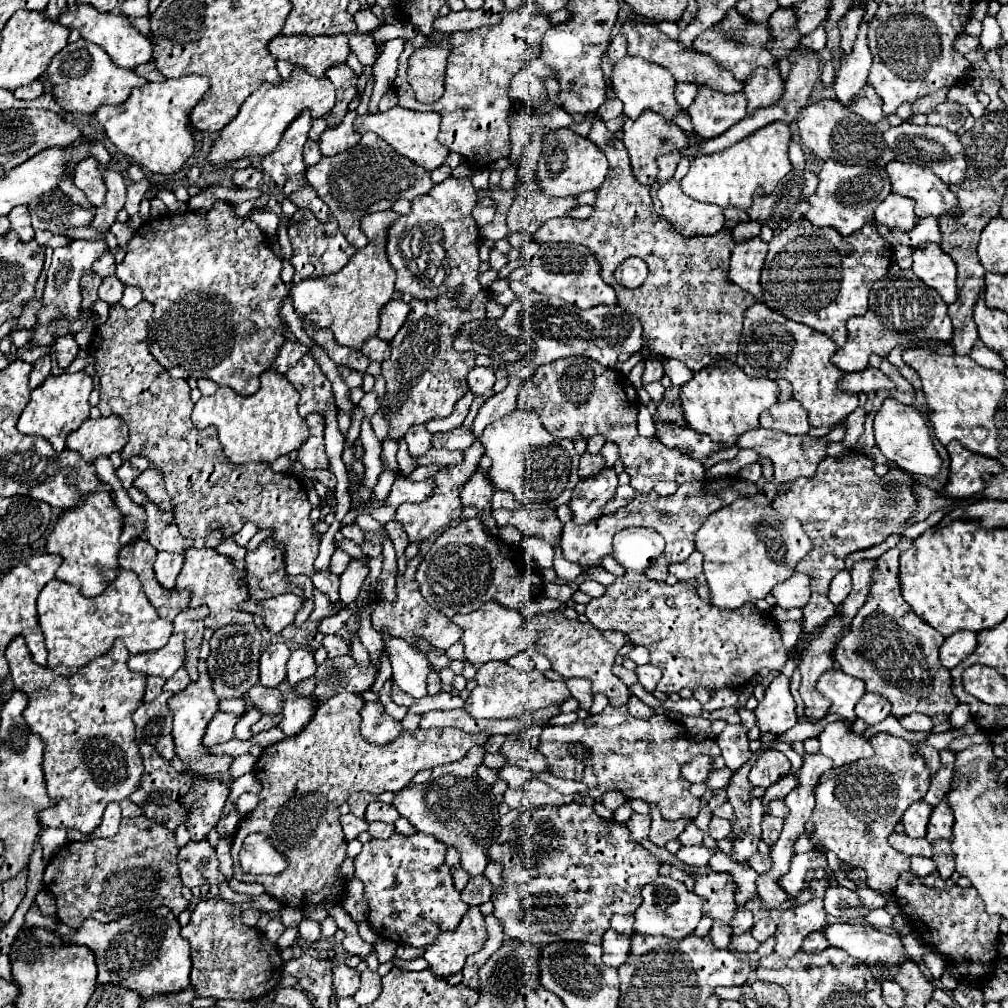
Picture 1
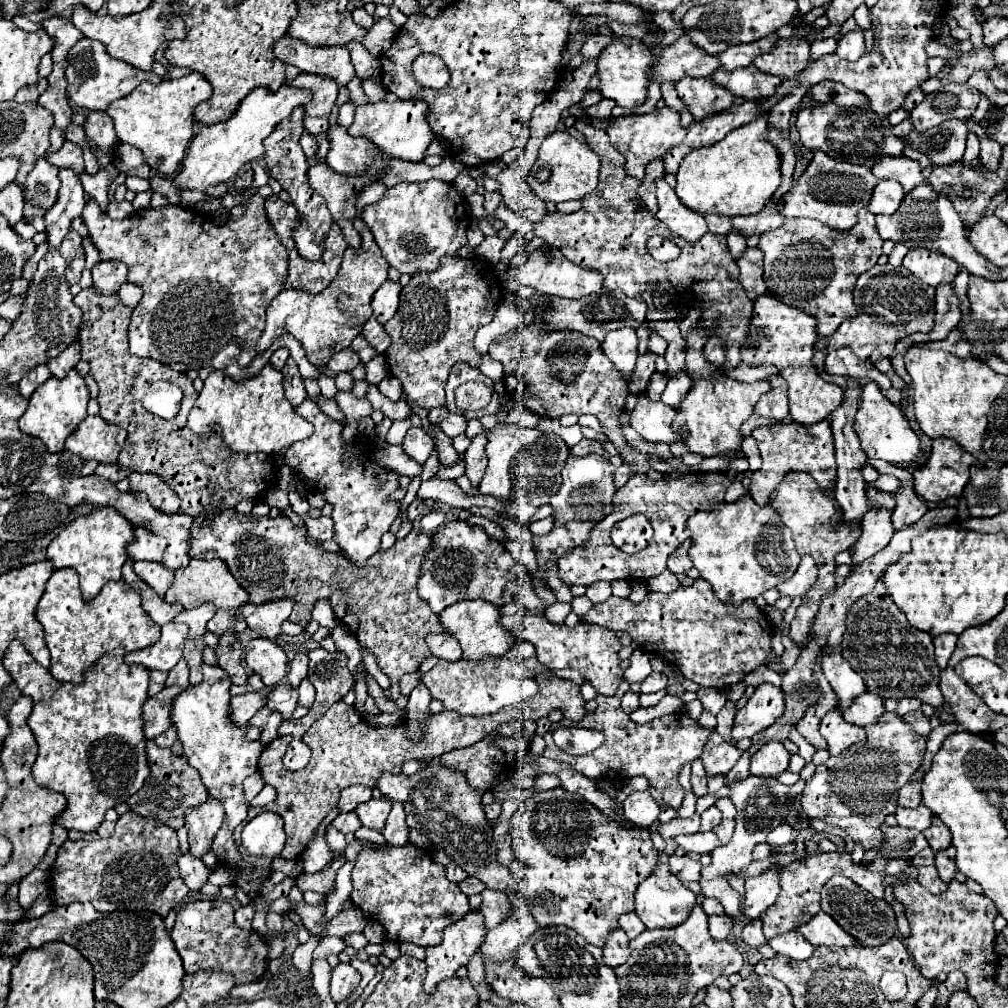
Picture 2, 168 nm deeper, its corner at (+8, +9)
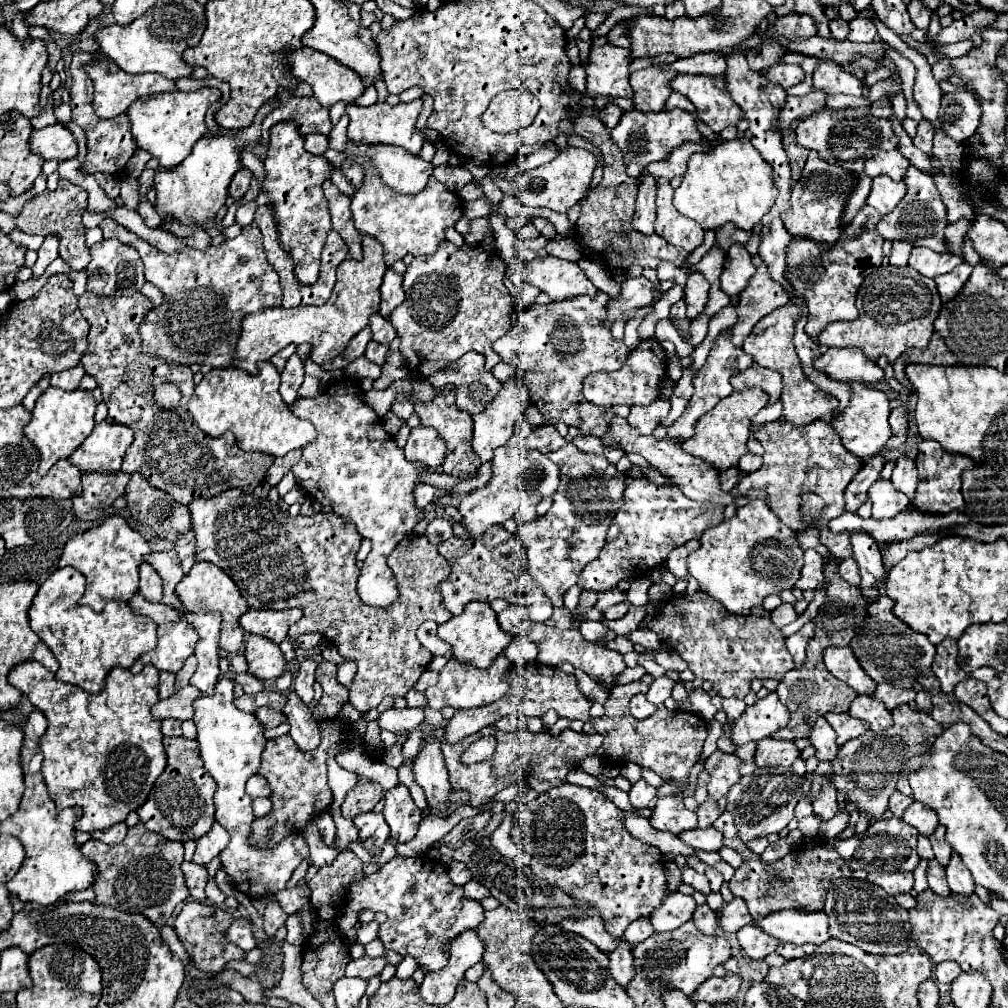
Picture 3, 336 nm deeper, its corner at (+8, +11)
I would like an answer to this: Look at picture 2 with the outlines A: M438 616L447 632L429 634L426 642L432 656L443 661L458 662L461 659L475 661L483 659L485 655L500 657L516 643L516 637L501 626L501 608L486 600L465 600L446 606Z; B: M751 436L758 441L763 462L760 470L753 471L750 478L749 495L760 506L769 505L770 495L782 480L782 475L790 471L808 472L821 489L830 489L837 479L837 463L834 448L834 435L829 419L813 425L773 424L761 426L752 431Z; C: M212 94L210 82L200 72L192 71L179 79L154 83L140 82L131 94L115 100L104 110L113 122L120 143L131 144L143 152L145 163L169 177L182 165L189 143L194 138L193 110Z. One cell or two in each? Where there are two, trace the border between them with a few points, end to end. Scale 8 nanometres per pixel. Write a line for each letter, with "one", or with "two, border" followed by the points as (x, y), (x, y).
A: two, border (446, 632), (450, 633), (460, 645), (462, 658)
B: one
C: one

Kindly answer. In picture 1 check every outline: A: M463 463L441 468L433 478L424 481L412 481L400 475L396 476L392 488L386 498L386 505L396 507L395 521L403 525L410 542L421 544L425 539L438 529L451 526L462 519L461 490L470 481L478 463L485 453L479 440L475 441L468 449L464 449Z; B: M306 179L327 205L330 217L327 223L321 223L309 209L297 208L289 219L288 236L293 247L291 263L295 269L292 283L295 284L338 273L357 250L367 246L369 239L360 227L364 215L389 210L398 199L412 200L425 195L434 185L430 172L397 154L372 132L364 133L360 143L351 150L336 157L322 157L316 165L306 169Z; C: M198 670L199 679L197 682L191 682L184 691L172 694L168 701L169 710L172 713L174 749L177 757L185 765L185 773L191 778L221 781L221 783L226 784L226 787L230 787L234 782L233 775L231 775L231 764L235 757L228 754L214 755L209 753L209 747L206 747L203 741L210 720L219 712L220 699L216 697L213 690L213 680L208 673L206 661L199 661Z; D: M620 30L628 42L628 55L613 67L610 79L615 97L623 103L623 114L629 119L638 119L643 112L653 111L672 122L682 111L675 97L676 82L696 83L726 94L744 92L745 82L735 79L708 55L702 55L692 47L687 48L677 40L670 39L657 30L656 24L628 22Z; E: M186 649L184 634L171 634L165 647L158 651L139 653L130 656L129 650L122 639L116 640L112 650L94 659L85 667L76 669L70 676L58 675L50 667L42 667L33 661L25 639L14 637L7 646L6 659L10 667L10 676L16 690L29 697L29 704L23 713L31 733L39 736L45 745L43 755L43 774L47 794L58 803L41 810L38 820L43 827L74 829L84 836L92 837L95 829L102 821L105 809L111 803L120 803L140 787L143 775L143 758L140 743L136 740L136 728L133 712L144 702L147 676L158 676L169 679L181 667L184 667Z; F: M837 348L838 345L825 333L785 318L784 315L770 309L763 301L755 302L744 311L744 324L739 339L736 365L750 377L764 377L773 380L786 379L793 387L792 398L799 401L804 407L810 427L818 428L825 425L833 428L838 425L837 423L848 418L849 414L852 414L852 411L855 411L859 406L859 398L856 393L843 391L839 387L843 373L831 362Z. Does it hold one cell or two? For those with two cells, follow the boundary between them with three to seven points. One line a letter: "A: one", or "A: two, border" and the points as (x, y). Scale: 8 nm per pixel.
A: two, border (432, 478), (435, 485), (426, 499), (420, 502), (405, 501), (396, 507)
B: two, border (330, 216), (336, 220), (338, 228), (346, 240), (358, 249)
C: one
D: two, border (628, 54), (663, 66), (672, 74), (676, 81)
E: two, border (130, 656), (127, 659), (127, 665), (146, 676)
F: one

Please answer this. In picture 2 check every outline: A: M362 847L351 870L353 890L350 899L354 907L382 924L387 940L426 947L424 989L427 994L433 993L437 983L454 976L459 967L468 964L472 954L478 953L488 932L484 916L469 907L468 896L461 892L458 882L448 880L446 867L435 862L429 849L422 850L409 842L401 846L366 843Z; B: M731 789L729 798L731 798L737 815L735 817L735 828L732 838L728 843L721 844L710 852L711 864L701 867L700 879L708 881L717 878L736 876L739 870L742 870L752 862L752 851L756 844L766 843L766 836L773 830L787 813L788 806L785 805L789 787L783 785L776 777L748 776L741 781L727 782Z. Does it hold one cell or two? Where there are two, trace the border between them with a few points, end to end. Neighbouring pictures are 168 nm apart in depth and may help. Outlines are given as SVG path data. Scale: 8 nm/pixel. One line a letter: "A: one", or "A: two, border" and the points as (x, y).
A: two, border (471, 909), (443, 931), (441, 940), (437, 944), (426, 947)
B: one

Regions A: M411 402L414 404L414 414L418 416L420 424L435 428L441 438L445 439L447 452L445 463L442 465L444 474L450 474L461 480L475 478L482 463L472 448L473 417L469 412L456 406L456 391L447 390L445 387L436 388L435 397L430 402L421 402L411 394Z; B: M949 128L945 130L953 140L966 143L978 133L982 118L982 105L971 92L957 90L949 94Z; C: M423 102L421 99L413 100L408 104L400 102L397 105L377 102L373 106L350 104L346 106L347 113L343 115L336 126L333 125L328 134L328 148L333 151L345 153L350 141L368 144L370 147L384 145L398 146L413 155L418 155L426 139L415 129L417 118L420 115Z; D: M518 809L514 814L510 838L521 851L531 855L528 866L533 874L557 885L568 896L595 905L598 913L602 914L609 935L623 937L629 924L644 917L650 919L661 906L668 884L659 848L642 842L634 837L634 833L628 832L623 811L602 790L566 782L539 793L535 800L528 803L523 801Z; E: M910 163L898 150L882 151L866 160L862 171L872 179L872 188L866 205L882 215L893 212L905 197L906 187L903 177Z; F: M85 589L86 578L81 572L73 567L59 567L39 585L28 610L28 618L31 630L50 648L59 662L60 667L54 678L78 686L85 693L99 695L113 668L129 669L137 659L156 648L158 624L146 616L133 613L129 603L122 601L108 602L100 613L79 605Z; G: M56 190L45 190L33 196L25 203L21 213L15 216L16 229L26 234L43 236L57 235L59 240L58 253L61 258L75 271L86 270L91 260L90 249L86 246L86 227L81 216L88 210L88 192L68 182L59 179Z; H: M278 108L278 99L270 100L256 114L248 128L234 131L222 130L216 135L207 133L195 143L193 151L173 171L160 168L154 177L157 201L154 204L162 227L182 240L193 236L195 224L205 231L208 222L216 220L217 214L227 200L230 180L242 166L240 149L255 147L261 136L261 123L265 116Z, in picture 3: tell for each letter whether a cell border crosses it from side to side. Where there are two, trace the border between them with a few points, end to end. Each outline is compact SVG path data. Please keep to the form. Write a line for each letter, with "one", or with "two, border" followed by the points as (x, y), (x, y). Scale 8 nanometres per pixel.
A: one
B: one
C: two, border (347, 113), (346, 115), (349, 118), (347, 134), (350, 140)
D: one
E: two, border (872, 179), (876, 175), (884, 174), (896, 181), (902, 181)
F: one
G: one
H: one

